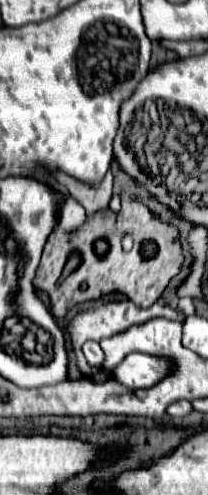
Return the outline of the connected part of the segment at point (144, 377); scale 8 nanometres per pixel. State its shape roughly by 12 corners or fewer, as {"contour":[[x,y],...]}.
{"contour":[[129,354],[113,376],[129,390],[173,372],[171,358]]}

